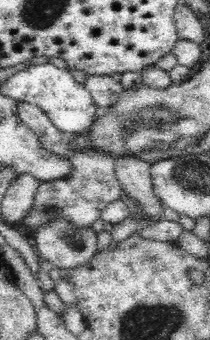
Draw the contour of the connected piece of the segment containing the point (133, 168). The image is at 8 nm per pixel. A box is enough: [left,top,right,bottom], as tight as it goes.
[115,155,163,220]

